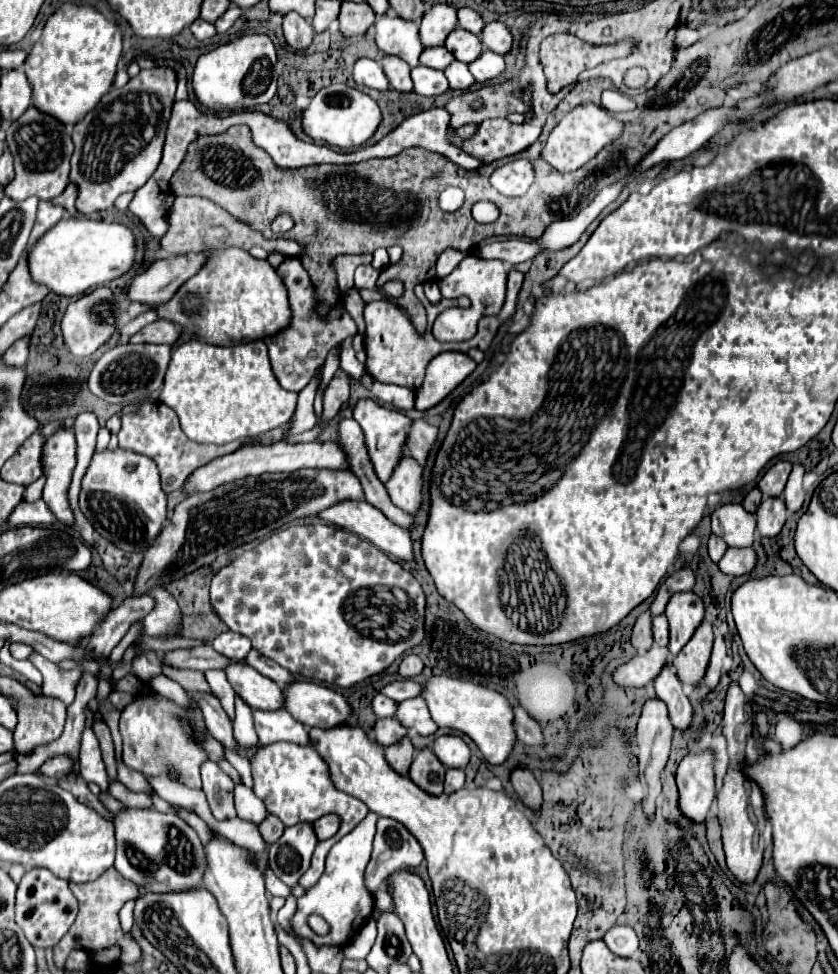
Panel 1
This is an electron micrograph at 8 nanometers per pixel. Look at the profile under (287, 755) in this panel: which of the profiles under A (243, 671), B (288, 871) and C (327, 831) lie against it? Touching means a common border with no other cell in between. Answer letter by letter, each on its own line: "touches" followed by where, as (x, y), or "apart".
A: apart
B: touches (309, 862)
C: touches (339, 823)

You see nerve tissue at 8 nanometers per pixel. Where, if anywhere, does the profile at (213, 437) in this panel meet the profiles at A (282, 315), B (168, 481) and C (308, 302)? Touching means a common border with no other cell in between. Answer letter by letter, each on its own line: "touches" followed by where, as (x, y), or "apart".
A: touches (226, 345)
B: touches (193, 440)
C: touches (273, 372)

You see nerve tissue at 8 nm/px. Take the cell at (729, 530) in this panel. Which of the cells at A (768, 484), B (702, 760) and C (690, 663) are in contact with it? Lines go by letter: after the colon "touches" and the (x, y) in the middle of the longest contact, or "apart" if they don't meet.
A: apart
B: apart
C: apart

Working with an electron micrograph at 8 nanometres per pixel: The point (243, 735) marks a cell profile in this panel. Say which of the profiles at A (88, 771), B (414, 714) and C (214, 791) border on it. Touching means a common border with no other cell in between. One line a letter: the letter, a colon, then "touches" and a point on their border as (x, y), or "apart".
A: apart
B: apart
C: apart

